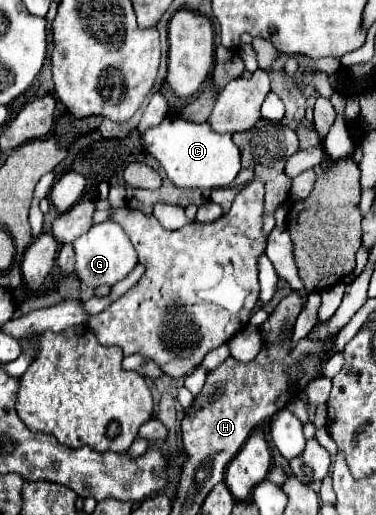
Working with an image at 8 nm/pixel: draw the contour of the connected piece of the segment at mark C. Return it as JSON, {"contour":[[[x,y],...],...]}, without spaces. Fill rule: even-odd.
{"contour":[[[166,117],[162,123],[142,133],[142,145],[158,163],[162,163],[168,179],[180,189],[228,187],[242,169],[240,151],[234,145],[232,135],[216,133],[208,123],[188,123],[178,117]]]}

